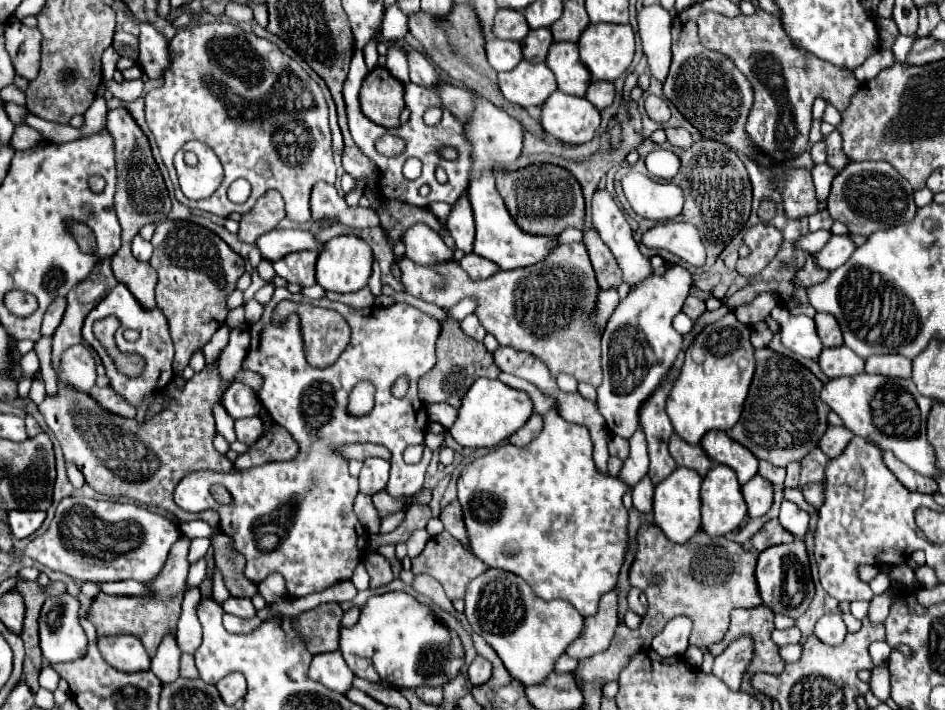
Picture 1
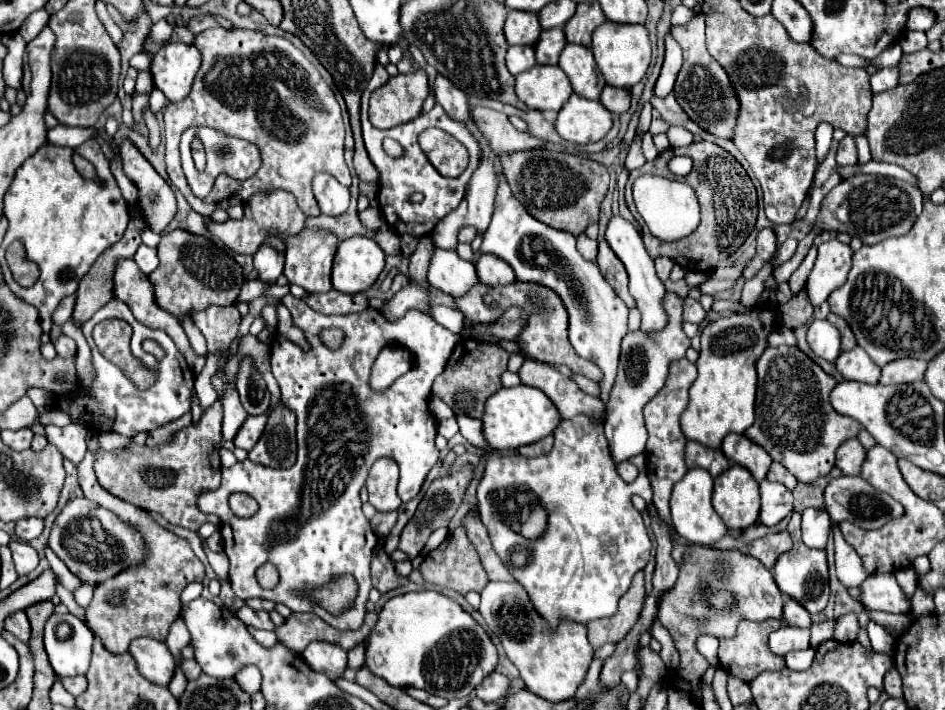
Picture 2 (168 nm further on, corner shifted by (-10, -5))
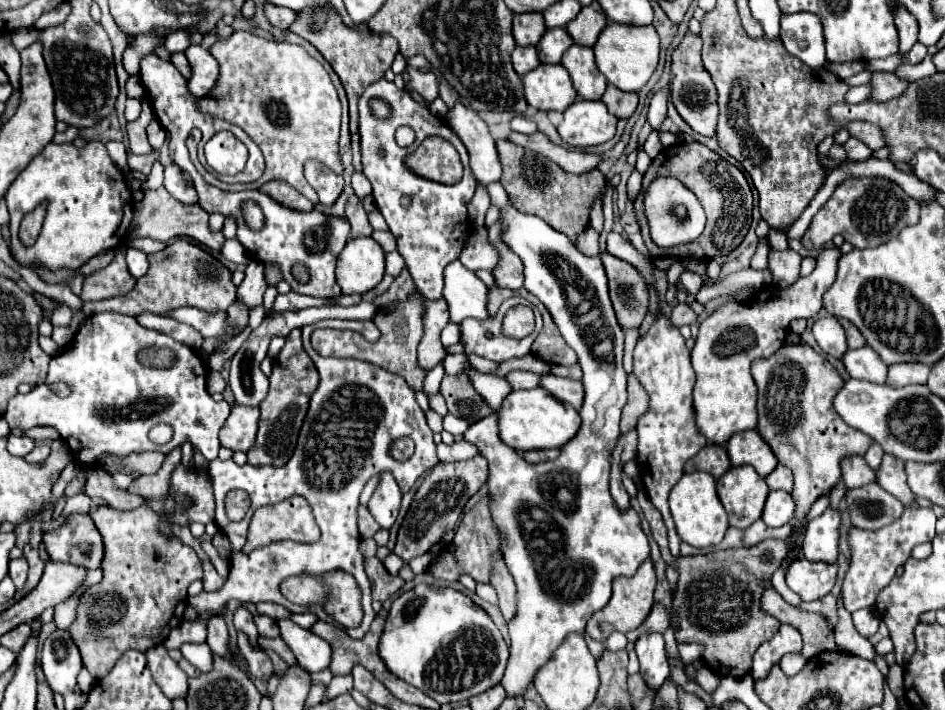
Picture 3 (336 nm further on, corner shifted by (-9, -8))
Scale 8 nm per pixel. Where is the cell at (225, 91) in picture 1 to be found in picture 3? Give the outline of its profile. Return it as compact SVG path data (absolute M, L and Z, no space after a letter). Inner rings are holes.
M234 32L228 40L220 40L212 46L210 54L220 62L220 78L216 88L200 100L200 108L212 116L224 118L236 126L240 126L260 148L266 156L266 172L256 184L224 184L218 180L212 180L214 186L222 190L248 190L248 188L260 188L268 180L284 180L290 186L294 186L300 194L310 198L314 204L318 202L316 192L310 184L306 184L304 178L304 162L308 158L316 158L334 172L342 174L344 166L340 160L340 100L334 83L320 61L312 58L302 46L290 44L290 42L278 42L278 40L266 40L260 36L254 36L250 32Z

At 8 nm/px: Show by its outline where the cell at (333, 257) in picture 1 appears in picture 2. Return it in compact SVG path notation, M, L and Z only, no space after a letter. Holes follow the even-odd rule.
M349 237L339 243L331 281L341 293L367 291L385 267L385 253L377 241L369 237Z

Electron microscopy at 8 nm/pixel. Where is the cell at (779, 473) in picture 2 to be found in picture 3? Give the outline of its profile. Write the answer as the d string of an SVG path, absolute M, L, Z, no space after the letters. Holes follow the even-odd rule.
M778 464L774 468L774 472L766 476L766 484L770 486L770 490L786 490L786 492L792 492L792 486L794 486L792 472L786 466Z

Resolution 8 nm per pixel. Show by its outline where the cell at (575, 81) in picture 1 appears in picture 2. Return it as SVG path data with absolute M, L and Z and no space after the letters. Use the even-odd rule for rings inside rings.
M565 45L559 57L559 67L567 73L573 91L583 99L599 99L605 79L597 69L593 53L583 45Z

